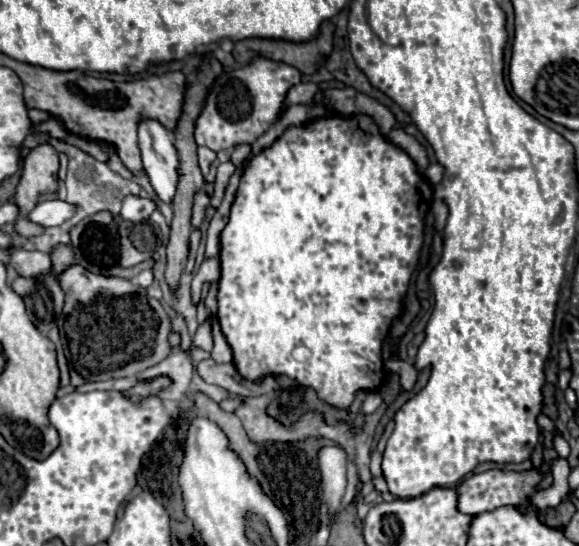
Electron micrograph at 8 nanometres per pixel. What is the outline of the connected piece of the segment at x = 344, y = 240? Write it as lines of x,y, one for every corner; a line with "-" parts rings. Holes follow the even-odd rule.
352,114
352,116
348,116
348,118
342,118
342,116
322,116
322,118
316,118
316,120
310,120
310,122
302,124
302,126
288,126
288,128
284,130
284,134
282,134
272,146
268,146
268,148
264,148
260,154
252,156
252,158
248,160
246,168
242,170
240,186
238,186
236,198
234,198
232,208
230,208
228,224
226,224
224,230
220,232
220,282
218,282
218,314
216,314
216,316
218,316
220,328
222,328
222,332
224,332
226,340
228,340
228,344
230,344
230,348
232,348
232,354
234,354
234,360
232,360
232,362
234,362
236,370
238,370
246,380
256,382
256,384
262,382
262,378
268,376
268,374
284,374
284,376
288,376
290,380
294,380
296,384
304,384
304,386
314,388
314,392
318,394
318,398
324,400
326,404
334,406
334,408
350,408
352,402
354,402
356,392
360,392
360,390
378,390
378,386
382,386
382,384
384,384
384,378
386,378
384,362
382,362
382,344
384,344
384,338
388,336
388,332
390,332
394,320
396,320
396,318
402,314
402,310
404,310
404,296
406,296
406,292
408,292
410,278
412,278
412,274
414,274
414,270
416,270
416,266
418,266
418,262
420,262
420,250
422,250
422,242
424,242
424,218
426,218
426,214
428,214
428,210
430,210
430,206
432,206
432,198
434,198
432,184
430,184
422,174
418,174
416,162
414,162
402,148
398,148
396,144
388,142
386,136
380,132
378,124
376,124
370,116
366,116
366,114
-
298,348
308,350
308,358
304,358
304,360
294,358
294,354
296,354

